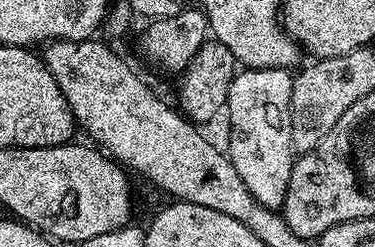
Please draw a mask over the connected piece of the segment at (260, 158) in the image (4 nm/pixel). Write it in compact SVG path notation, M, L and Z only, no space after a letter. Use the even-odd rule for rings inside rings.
M287 68L280 69L242 69L230 82L228 97L224 108L230 114L230 147L228 154L236 173L240 173L240 181L248 187L248 193L256 197L260 205L272 211L278 211L286 200L288 181L292 177L296 152L292 145L292 85L294 75Z

